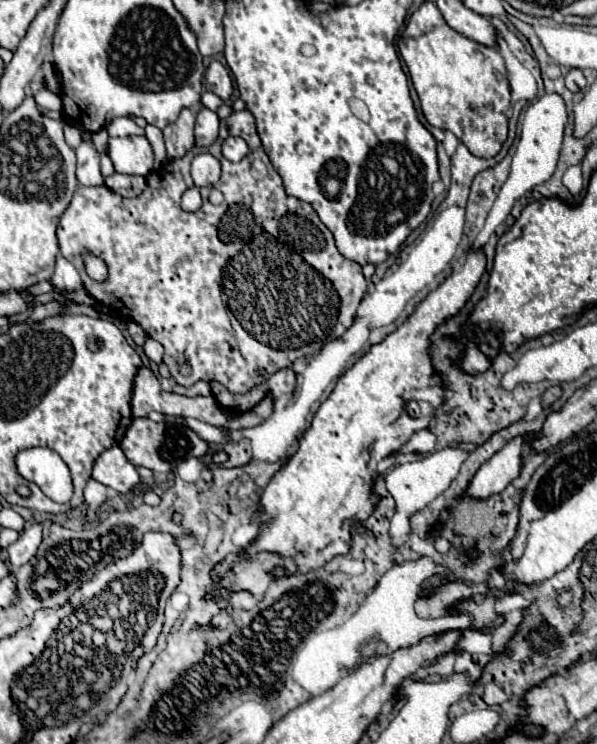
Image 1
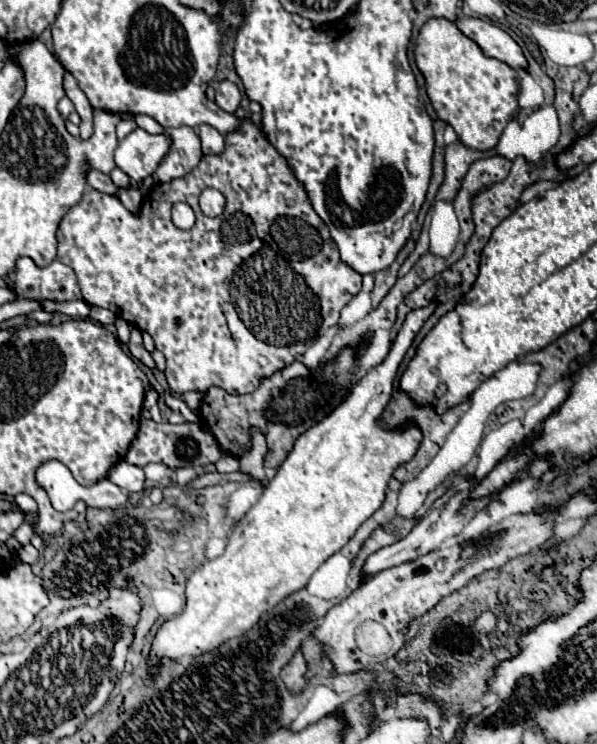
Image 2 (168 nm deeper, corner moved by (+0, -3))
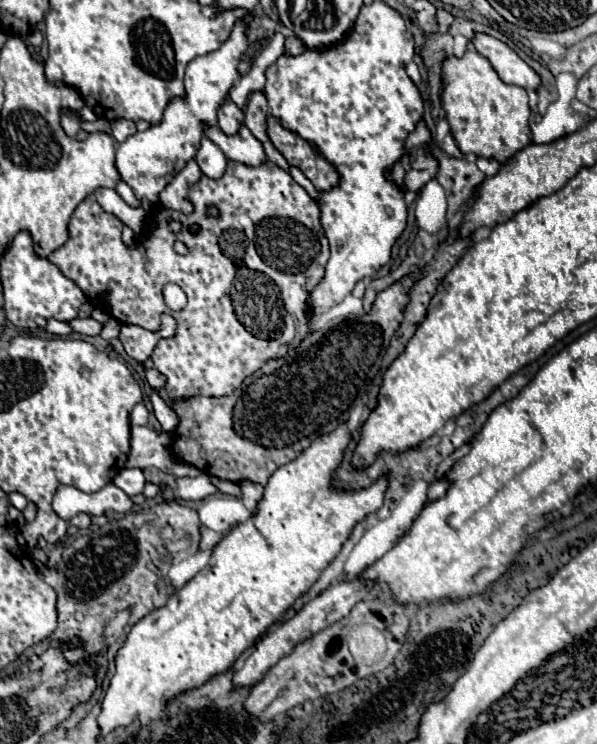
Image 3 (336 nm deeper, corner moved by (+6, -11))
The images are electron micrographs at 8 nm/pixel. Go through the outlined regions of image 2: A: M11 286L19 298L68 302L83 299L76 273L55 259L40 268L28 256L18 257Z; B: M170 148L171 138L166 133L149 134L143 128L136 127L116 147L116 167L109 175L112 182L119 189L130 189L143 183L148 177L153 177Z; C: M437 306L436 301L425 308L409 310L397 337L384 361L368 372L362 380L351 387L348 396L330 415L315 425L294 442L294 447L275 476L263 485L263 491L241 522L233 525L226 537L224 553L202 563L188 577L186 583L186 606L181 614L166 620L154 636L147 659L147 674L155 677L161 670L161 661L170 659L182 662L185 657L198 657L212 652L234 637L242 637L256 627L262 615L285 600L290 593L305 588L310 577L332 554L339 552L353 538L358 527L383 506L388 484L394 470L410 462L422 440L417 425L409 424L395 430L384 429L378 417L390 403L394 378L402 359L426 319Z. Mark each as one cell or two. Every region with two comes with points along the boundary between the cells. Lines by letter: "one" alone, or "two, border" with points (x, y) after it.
A: one
B: two, border (116, 167), (119, 167), (135, 184)
C: one

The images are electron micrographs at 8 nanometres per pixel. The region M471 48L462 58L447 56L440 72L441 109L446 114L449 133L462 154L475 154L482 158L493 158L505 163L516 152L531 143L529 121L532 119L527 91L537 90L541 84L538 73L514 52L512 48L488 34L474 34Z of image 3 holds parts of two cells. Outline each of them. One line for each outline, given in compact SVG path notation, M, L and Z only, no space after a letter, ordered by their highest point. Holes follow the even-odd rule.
M474 34L470 46L487 58L498 77L505 84L515 84L524 90L537 90L541 84L538 73L512 48L488 34Z
M472 47L464 52L462 58L447 56L442 62L440 72L441 109L446 114L449 133L462 154L475 154L482 158L493 158L505 163L516 152L526 148L531 143L529 121L532 119L527 91L515 84L505 84L487 58L480 55Z

